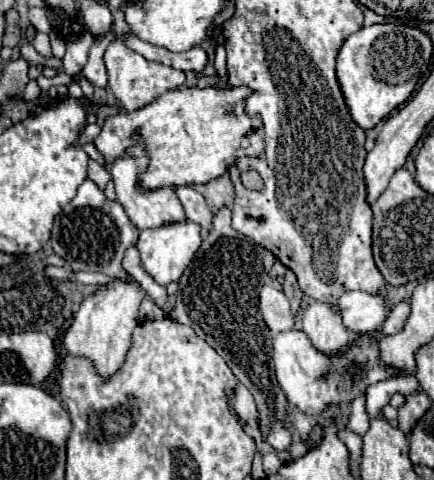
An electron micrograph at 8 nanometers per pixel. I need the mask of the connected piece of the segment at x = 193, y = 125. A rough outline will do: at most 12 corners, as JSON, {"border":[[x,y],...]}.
{"border":[[182,87],[108,117],[112,165],[140,129],[142,187],[202,185],[264,157],[250,87]]}

